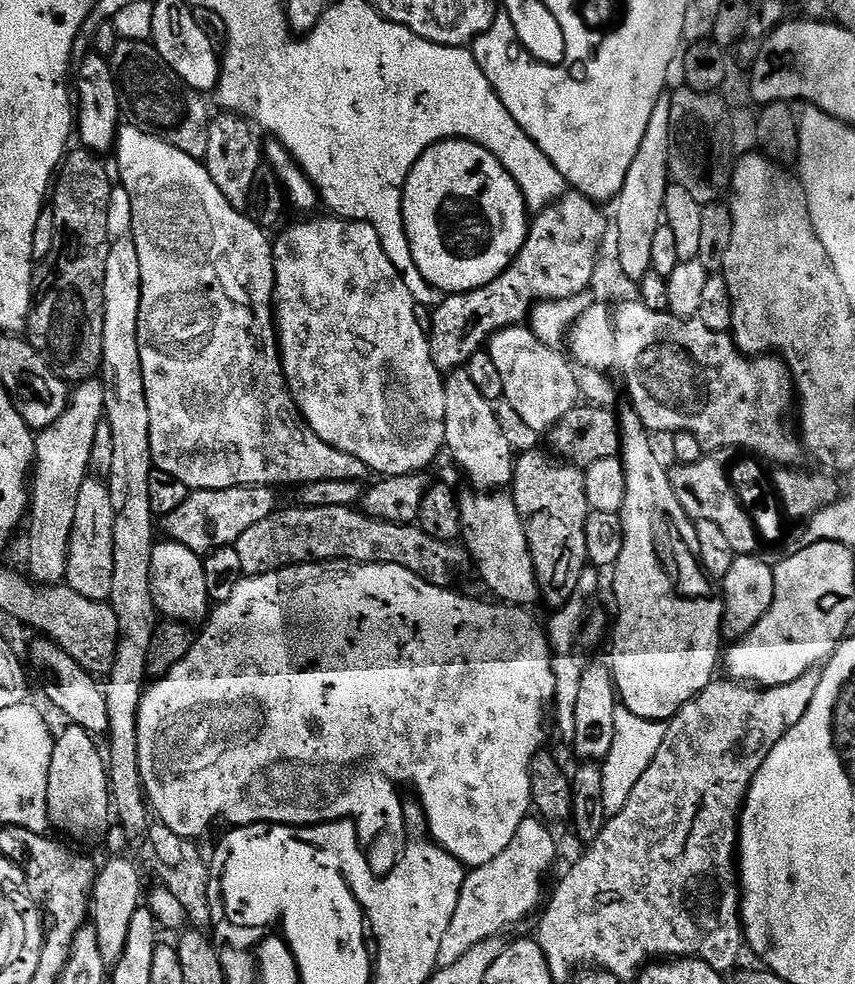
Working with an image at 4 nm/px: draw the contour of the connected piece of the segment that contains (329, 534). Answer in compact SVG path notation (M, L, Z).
M293 506L283 512L283 510L277 510L272 515L267 516L262 522L258 522L254 526L250 526L246 530L245 534L242 534L236 539L234 545L236 553L238 554L239 566L243 575L249 576L261 576L267 572L277 572L280 568L287 568L290 564L307 564L309 562L347 562L350 564L393 564L394 566L400 566L400 562L394 562L395 560L410 560L410 558L404 558L408 550L414 550L414 546L410 546L410 534L413 525L411 524L390 524L377 522L375 519L369 519L364 512L357 510L355 507L343 508L342 506L324 506L322 508L301 508L299 506Z

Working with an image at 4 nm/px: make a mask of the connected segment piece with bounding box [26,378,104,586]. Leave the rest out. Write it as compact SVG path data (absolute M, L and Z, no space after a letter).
M93 378L90 380L81 380L71 389L70 395L67 398L64 413L54 421L48 428L36 436L36 459L34 467L30 473L30 520L32 516L32 525L28 528L28 572L26 571L27 579L31 580L37 586L56 586L65 579L68 572L68 546L70 544L70 534L74 526L74 510L78 506L78 490L82 488L82 482L89 479L90 465L92 462L92 451L94 450L94 438L98 426L104 420L104 385L99 379Z

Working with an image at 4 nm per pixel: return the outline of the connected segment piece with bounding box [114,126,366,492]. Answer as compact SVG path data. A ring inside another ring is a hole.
M124 126L119 129L114 145L114 157L120 167L119 183L130 194L132 211L132 237L134 250L138 250L140 271L140 301L138 302L138 358L142 362L142 382L146 390L146 410L150 410L150 454L157 473L174 477L188 490L226 490L227 488L255 488L255 480L291 480L294 486L318 482L316 476L328 476L331 480L355 480L365 475L362 462L353 456L331 448L316 439L302 423L292 401L292 393L284 380L284 368L280 364L280 349L276 339L274 305L272 295L276 289L272 244L270 236L263 232L257 221L249 218L241 209L232 208L222 198L222 192L210 178L203 163L190 154L182 154L173 144L167 144L159 136L151 136L140 128Z

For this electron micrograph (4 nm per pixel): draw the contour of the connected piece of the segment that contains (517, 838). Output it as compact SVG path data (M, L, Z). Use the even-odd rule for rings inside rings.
M539 819L524 820L522 826L518 826L518 834L514 834L514 842L510 842L510 846L506 846L506 850L502 850L494 862L486 862L486 866L473 868L465 875L458 910L454 910L450 930L446 930L446 938L442 938L442 946L438 950L440 968L454 966L462 954L496 938L499 932L506 931L511 924L526 919L536 907L541 907L546 896L544 879L556 860L556 840L548 829L549 825Z

